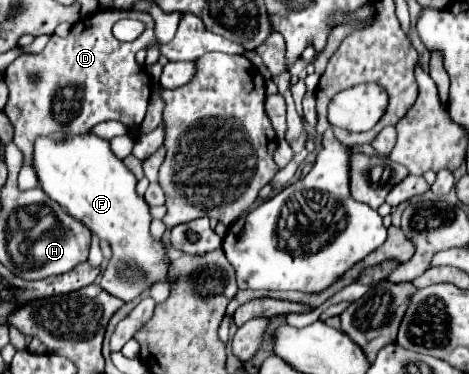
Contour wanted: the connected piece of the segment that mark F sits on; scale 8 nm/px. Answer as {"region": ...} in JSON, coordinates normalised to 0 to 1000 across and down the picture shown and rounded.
{"region":[[[196,353],[136,364],[128,380],[111,364],[81,364],[68,422],[68,444],[94,519],[205,620],[213,642],[230,642],[239,652],[239,690],[213,749],[213,765],[230,786],[277,807],[307,786],[324,754],[354,754],[358,690],[345,647],[320,631],[324,583],[316,545],[290,519],[286,465],[243,417],[230,374]]]}

